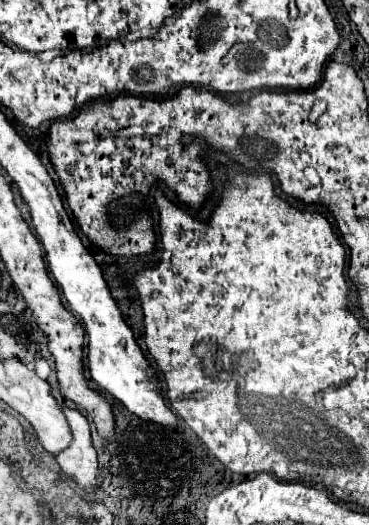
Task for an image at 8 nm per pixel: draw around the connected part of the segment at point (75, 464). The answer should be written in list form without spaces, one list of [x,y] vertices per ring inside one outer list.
[[[62,408],[62,412],[68,418],[74,440],[70,448],[66,448],[66,452],[60,452],[56,456],[56,460],[68,478],[72,478],[80,488],[92,494],[98,488],[98,462],[96,450],[92,448],[90,440],[88,420],[78,410]]]

